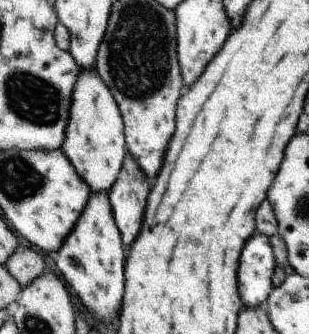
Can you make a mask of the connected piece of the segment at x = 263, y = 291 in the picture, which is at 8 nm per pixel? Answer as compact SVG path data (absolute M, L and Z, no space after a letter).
M254 235L254 243L242 255L242 297L245 307L266 305L273 291L272 276L277 267L266 235Z

